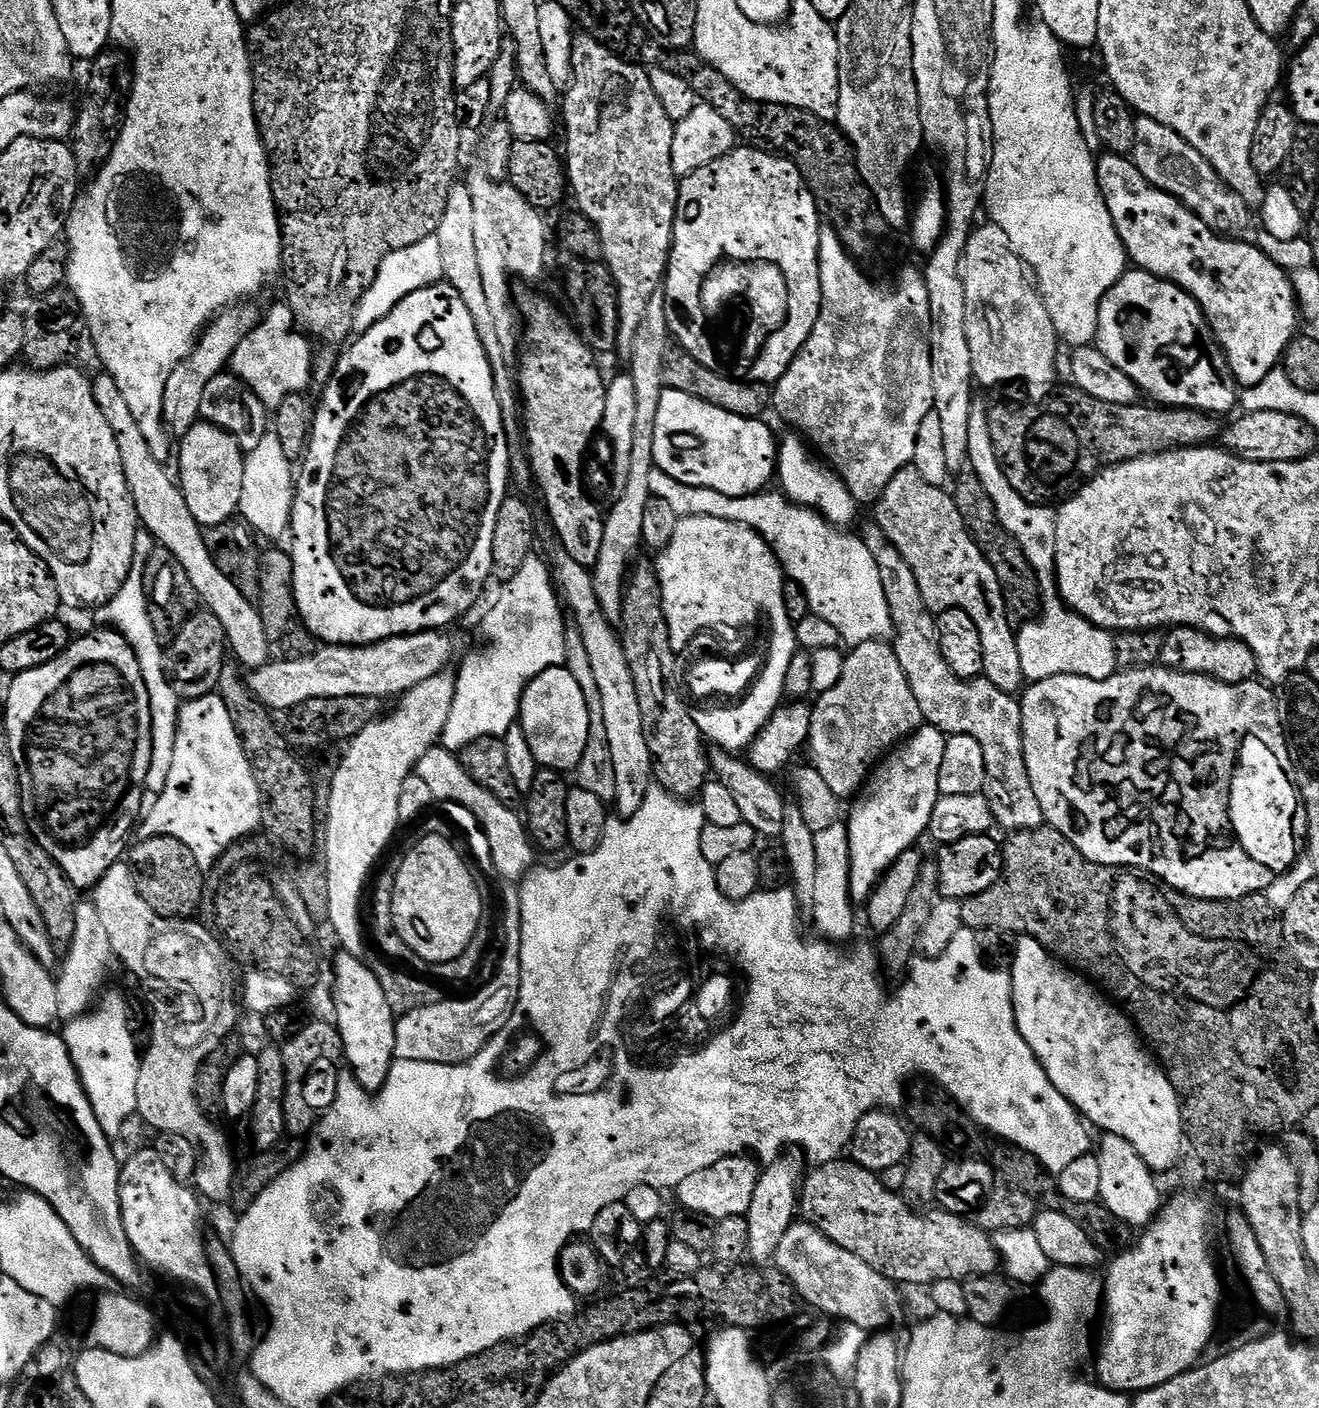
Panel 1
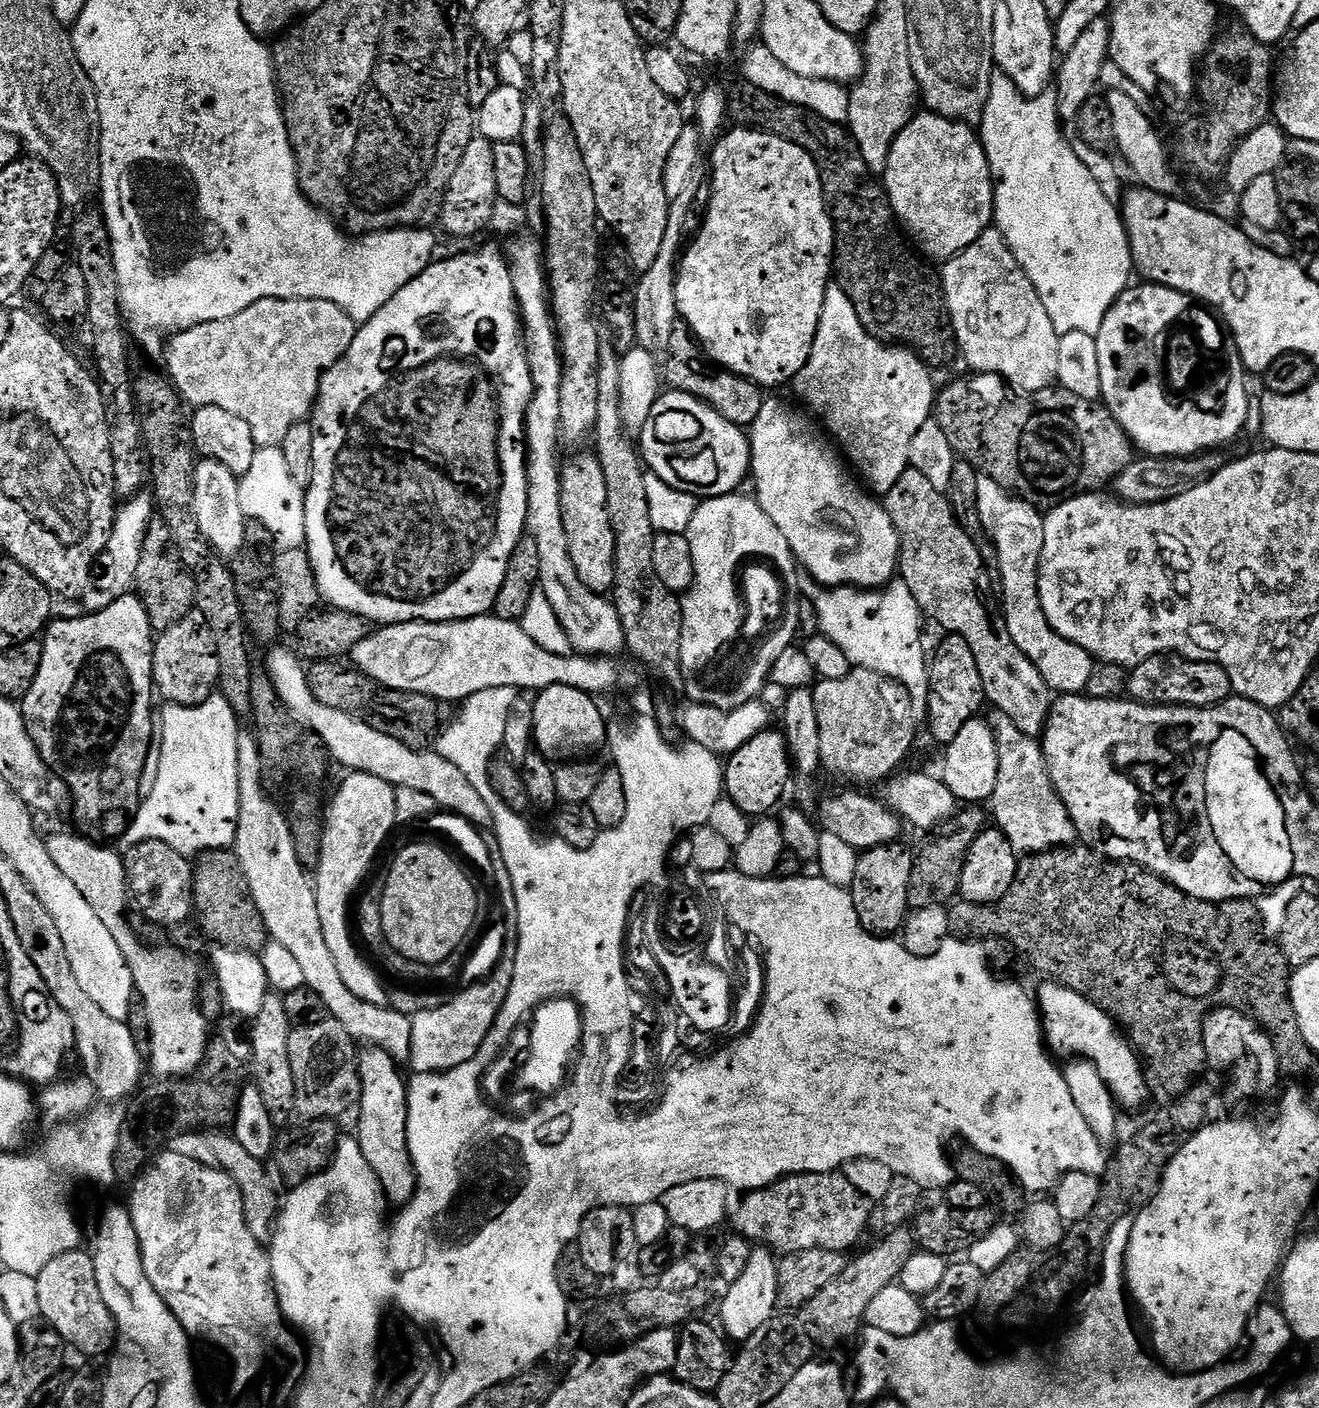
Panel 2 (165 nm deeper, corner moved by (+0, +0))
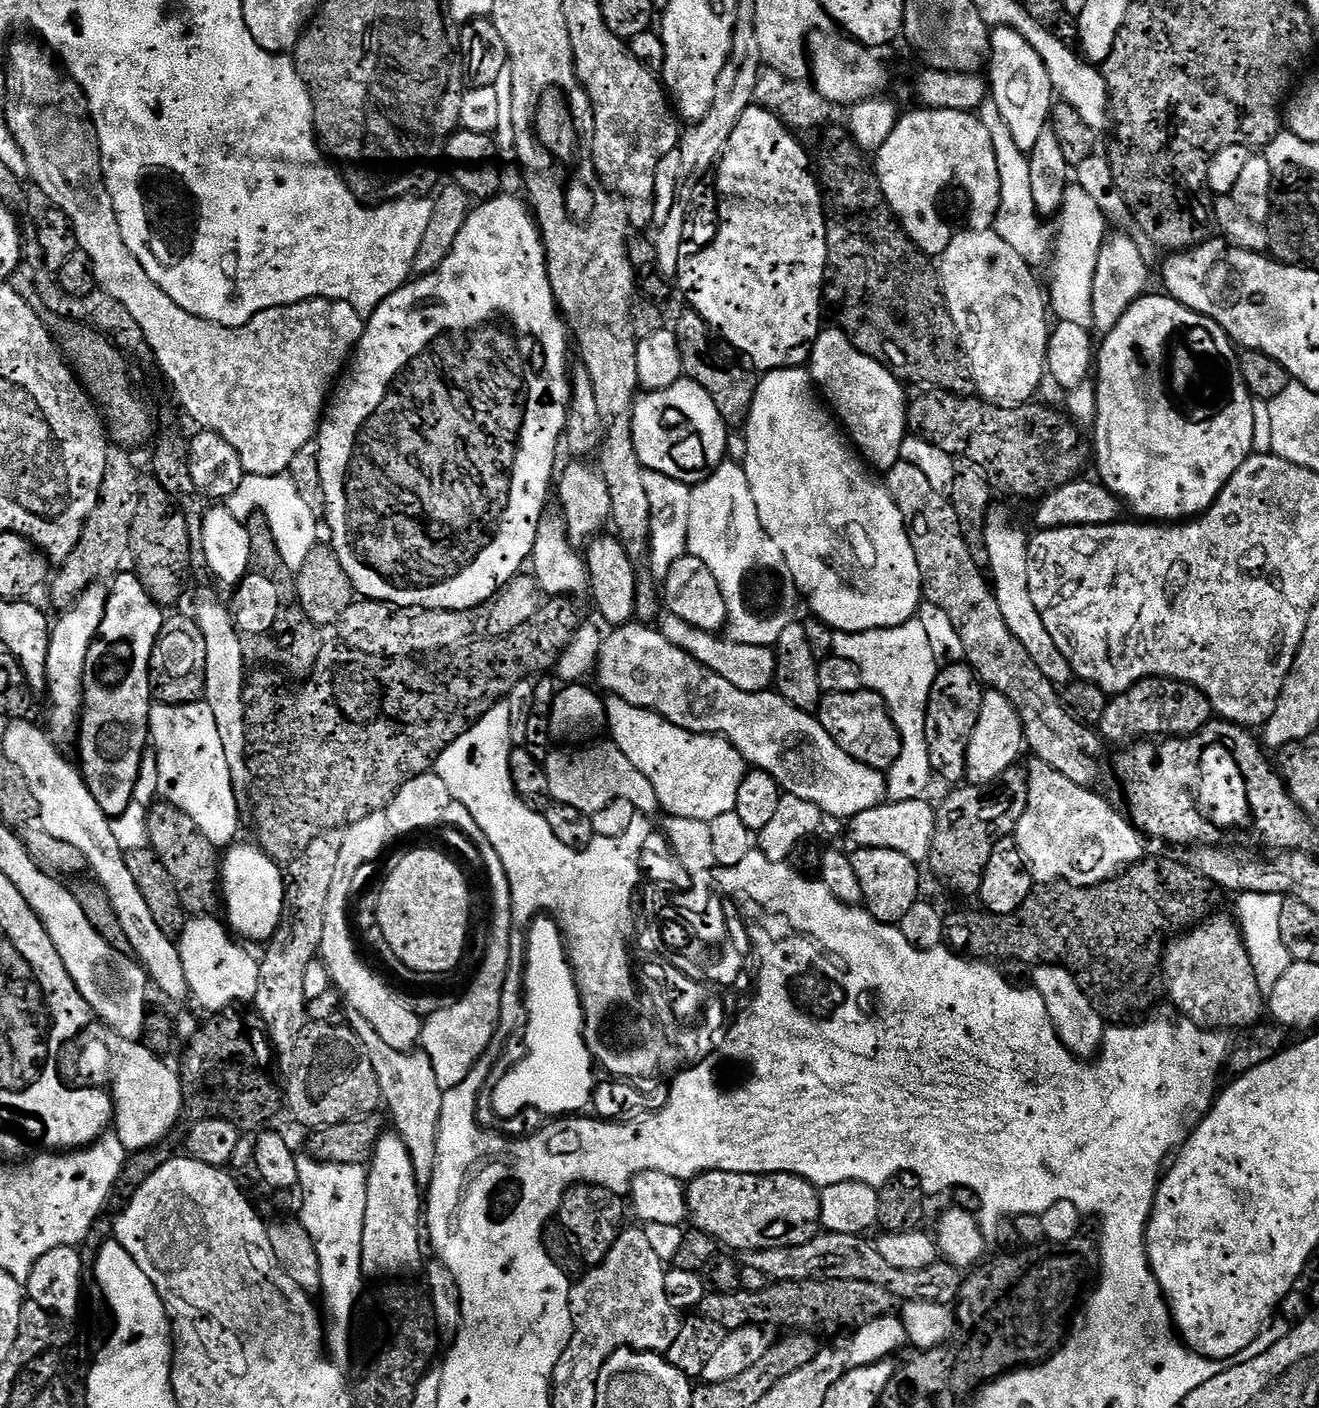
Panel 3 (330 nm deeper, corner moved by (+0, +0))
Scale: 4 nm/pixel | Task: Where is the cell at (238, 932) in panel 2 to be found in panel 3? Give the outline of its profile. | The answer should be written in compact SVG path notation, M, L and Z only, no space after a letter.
M157 802L152 805L148 811L148 843L153 852L158 854L158 858L162 862L162 866L166 866L166 874L170 874L170 878L174 878L174 890L178 890L178 898L180 904L184 907L185 913L195 916L212 916L218 908L218 885L220 884L220 869L222 867L221 857L218 855L217 845L210 842L210 838L206 838L206 834L202 834L202 830L198 830L198 826L194 826L192 819L187 814L182 814L182 810L178 810L175 806L167 802Z

